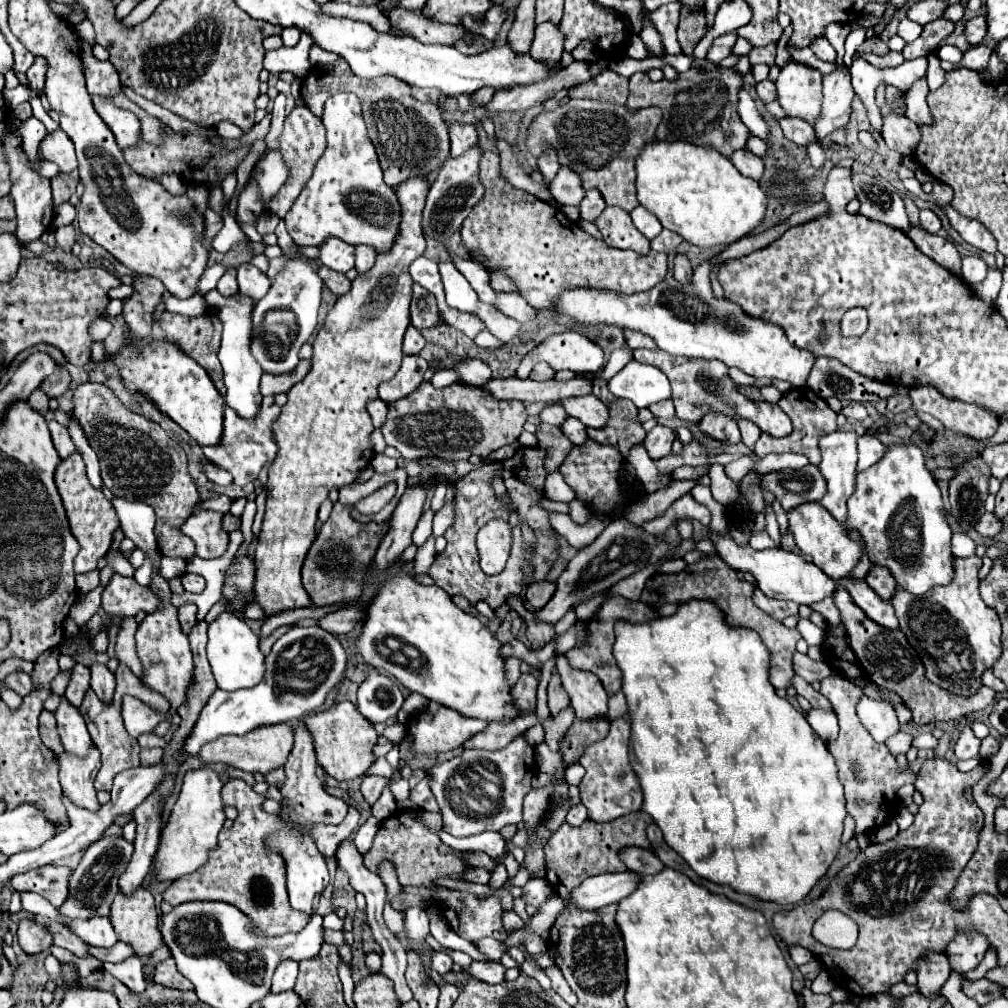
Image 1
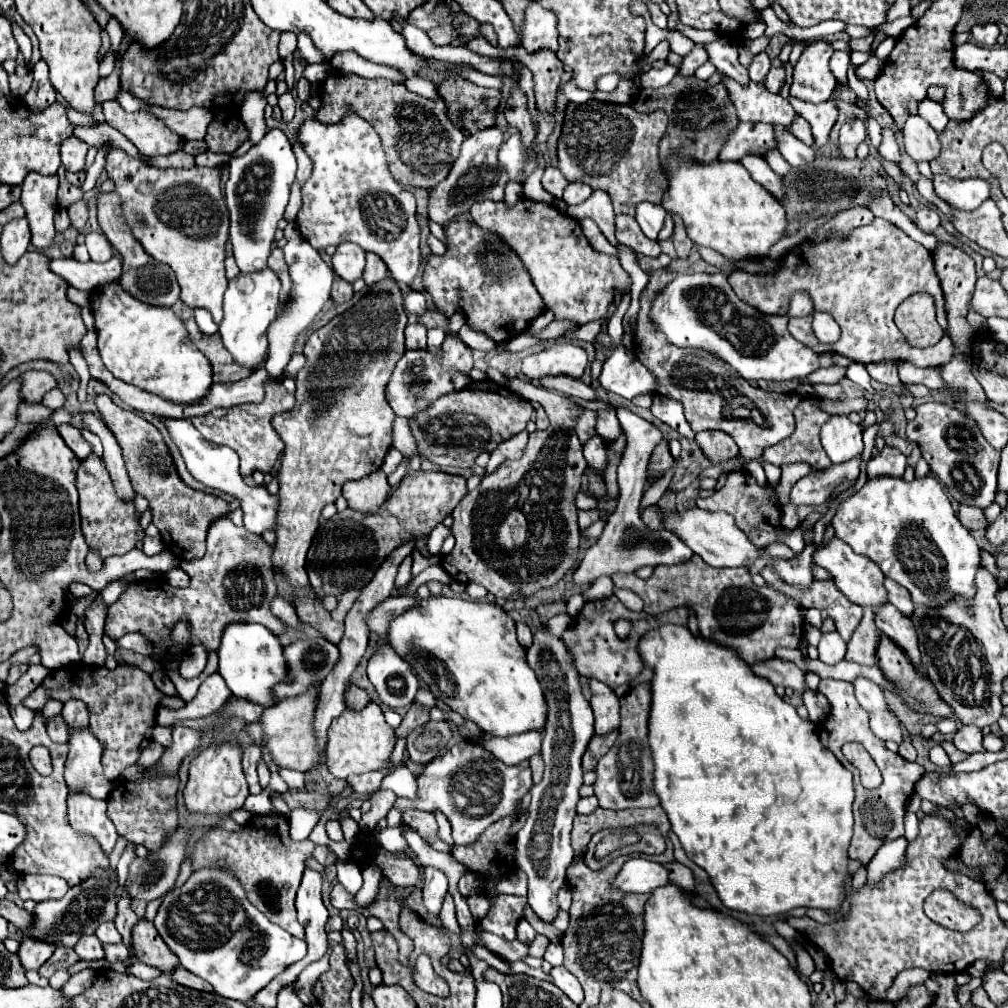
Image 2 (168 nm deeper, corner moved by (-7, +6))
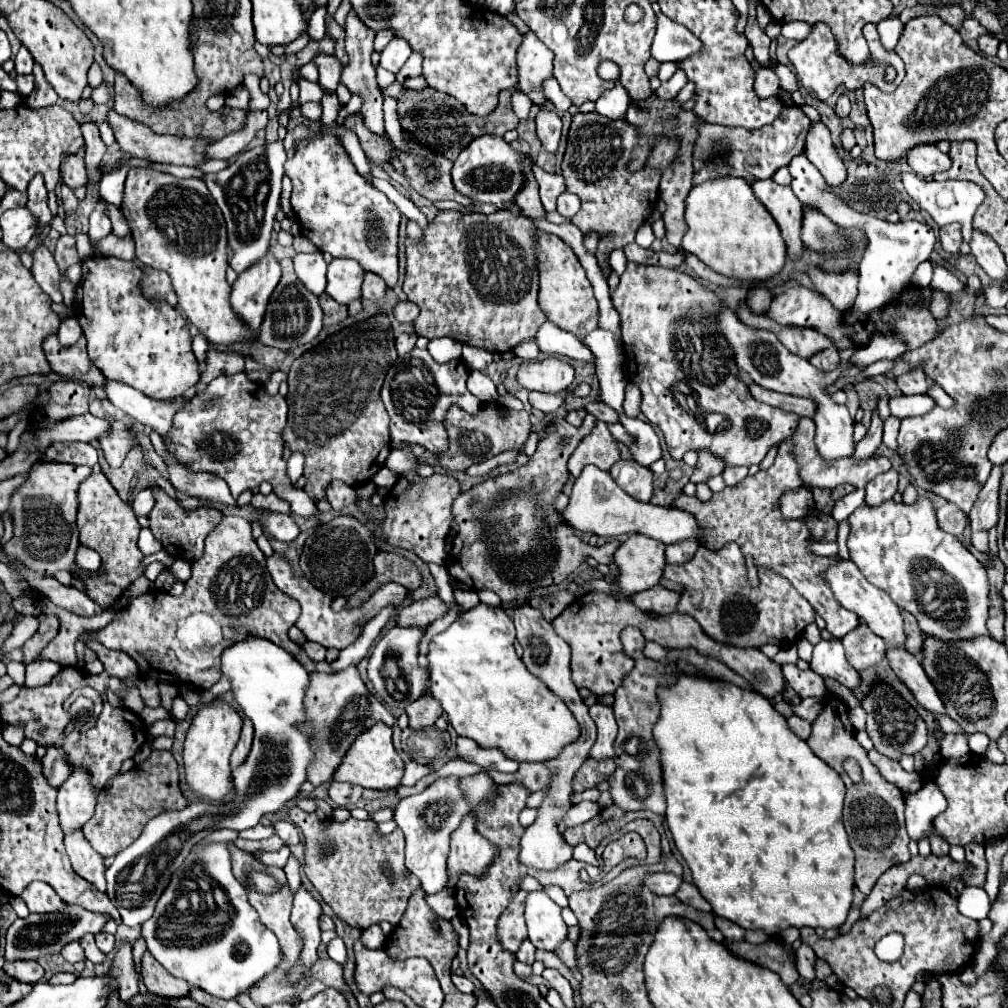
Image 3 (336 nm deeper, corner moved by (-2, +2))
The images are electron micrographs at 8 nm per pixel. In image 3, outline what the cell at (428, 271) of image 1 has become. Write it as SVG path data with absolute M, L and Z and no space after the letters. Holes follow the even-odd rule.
M297 125L293 131L299 141L297 153L287 159L285 175L293 183L291 205L299 219L301 233L321 251L333 257L355 259L365 271L385 279L395 287L399 277L397 265L397 229L401 221L399 209L385 193L371 187L349 161L343 145L333 135L315 135L307 127Z

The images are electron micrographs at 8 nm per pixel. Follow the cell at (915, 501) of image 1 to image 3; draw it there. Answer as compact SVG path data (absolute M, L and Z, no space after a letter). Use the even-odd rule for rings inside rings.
M917 499L915 505L885 501L879 507L861 505L849 517L851 533L847 539L851 561L861 569L869 583L885 591L903 611L911 613L921 631L939 641L967 641L981 635L991 635L987 629L989 619L989 579L985 567L957 541L937 527L935 509L929 499Z

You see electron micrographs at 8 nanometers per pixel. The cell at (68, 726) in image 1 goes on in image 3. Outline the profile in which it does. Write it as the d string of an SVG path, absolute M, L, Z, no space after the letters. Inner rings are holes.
M77 767L71 771L69 779L59 787L57 795L57 811L59 811L59 825L63 833L73 833L81 829L95 811L97 791L91 785L89 771Z

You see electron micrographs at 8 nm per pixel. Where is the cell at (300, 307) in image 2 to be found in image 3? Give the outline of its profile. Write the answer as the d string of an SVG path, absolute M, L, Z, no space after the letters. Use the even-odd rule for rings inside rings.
M321 251L299 253L295 255L293 263L295 263L295 273L305 283L305 287L311 289L315 295L321 295L327 285L327 279L325 279L327 263L323 259L323 253Z

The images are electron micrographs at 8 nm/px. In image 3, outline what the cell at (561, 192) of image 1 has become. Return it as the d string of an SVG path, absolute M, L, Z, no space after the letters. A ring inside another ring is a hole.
M561 193L561 197L557 199L557 211L563 215L563 217L567 217L567 219L571 219L577 211L581 209L581 201L579 201L579 197L577 195L573 195L573 193Z

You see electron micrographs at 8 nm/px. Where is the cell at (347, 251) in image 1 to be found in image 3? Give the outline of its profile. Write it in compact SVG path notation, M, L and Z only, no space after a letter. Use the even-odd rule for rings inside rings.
M333 259L327 271L327 289L325 293L341 305L349 305L355 299L361 299L363 269L353 259Z

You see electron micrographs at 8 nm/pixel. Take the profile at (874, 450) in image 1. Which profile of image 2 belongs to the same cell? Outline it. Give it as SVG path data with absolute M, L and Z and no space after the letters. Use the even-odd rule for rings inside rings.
M884 445L884 449L878 451L866 463L868 477L878 477L878 475L900 477L900 475L904 475L904 469L906 469L906 455L900 449L888 447L888 445Z

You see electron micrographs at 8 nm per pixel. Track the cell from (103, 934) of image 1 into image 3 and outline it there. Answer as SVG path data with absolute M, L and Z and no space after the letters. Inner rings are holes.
M97 933L97 935L95 935L95 941L97 941L97 947L99 947L103 953L113 951L113 947L115 947L115 937L109 935L109 933Z

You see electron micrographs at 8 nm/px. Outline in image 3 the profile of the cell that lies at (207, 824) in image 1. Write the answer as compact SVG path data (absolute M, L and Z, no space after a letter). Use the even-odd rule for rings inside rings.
M213 701L213 705L201 705L199 711L193 715L185 739L183 759L185 759L187 783L197 795L207 797L211 801L219 801L233 791L233 783L229 777L231 775L229 757L239 741L239 733L241 733L241 717L225 701Z

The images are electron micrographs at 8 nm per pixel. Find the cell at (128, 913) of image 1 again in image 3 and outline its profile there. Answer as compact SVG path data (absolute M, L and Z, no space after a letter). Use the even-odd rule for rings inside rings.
M149 953L143 955L143 983L149 993L173 999L173 997L189 997L189 991L193 989L189 983L165 973L165 967L159 965Z

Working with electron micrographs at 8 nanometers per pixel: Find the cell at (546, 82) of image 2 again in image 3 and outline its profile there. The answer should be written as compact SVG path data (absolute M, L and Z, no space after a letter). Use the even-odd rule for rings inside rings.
M541 109L537 115L537 137L545 151L555 153L559 147L559 137L561 137L561 119L557 113L549 109Z

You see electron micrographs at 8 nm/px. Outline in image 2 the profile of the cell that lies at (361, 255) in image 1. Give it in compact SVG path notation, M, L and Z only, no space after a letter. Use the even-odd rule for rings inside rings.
M366 253L366 269L364 269L364 275L362 275L366 285L372 285L372 283L384 279L386 273L388 273L386 263L382 263L376 253Z

